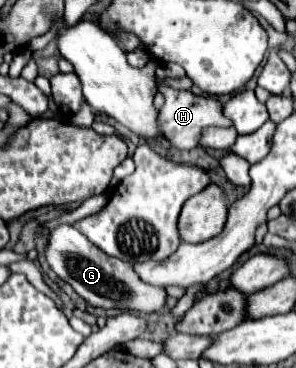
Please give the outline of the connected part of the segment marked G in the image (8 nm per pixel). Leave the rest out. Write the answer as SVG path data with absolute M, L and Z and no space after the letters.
M59 224L57 228L51 230L49 246L47 246L47 262L51 270L59 278L63 278L67 284L71 284L71 288L91 306L105 308L105 310L127 310L137 314L151 314L161 310L167 304L165 288L143 282L133 270L131 262L107 256L71 224Z

